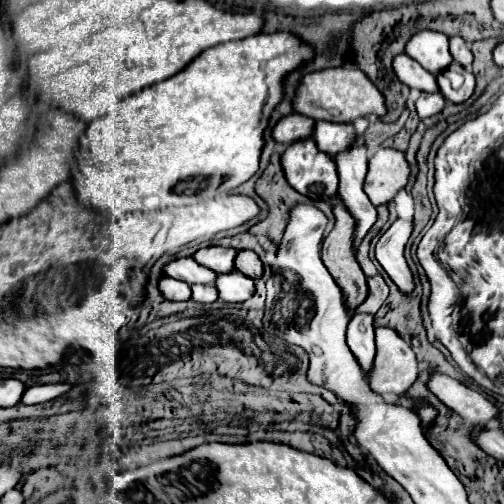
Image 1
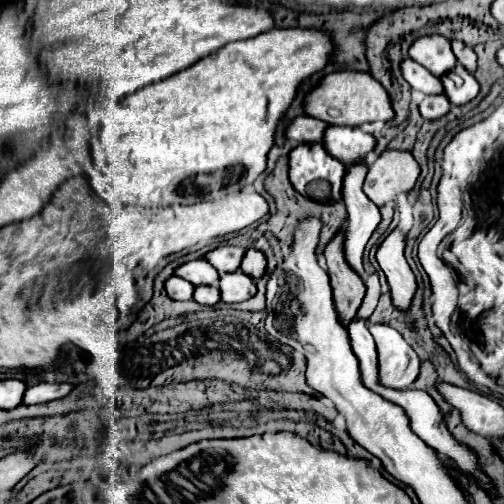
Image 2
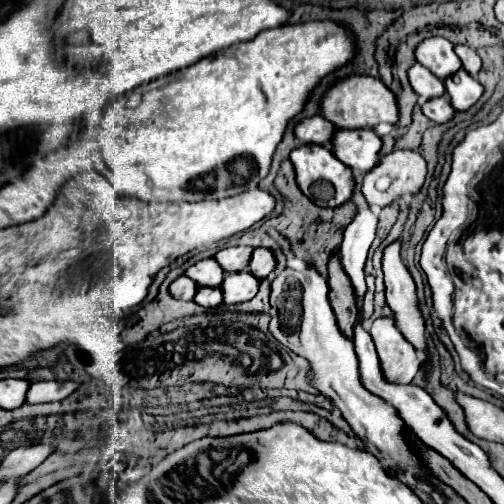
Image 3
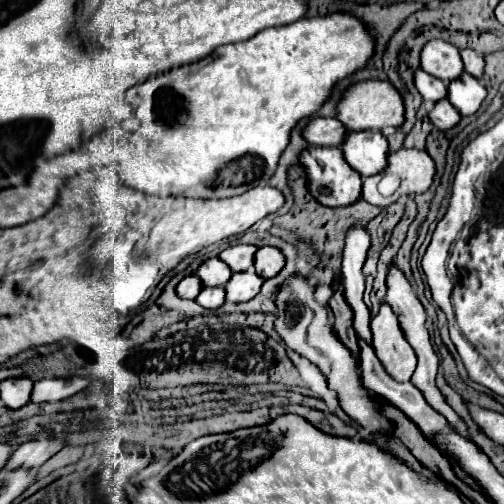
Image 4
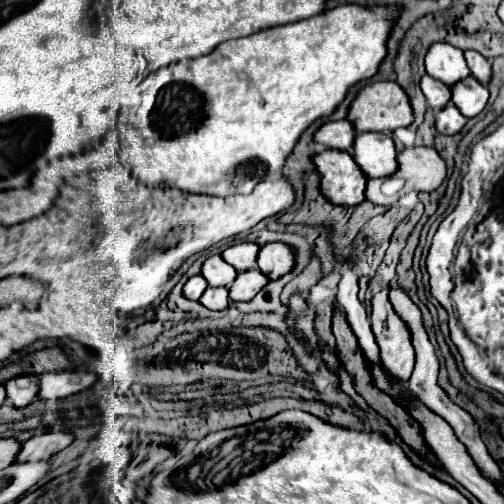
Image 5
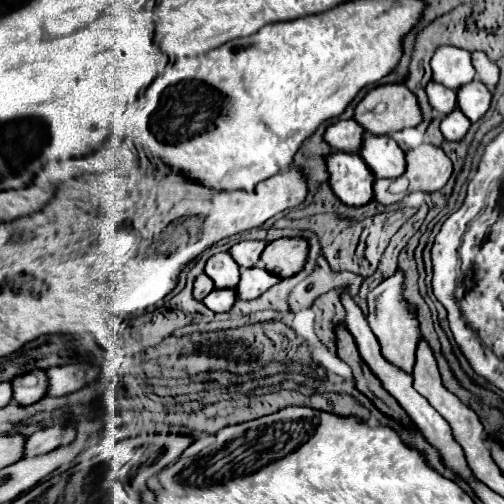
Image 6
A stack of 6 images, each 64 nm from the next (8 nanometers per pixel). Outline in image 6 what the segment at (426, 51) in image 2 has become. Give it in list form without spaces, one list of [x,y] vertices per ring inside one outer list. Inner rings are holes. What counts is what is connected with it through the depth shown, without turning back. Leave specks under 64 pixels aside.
[[[440,46],[430,64],[434,80],[454,92],[460,86],[472,82],[476,76],[476,70],[472,66],[472,54],[456,46]]]

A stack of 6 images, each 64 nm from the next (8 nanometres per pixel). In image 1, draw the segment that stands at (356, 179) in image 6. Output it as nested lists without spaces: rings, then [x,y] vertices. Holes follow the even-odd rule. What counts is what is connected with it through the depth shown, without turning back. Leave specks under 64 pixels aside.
[[[300,140],[292,144],[282,154],[282,168],[284,168],[288,184],[296,192],[312,198],[308,188],[320,182],[324,184],[326,198],[334,200],[338,196],[336,194],[336,184],[338,184],[336,164],[328,154],[320,152],[320,148],[316,148],[312,140]]]

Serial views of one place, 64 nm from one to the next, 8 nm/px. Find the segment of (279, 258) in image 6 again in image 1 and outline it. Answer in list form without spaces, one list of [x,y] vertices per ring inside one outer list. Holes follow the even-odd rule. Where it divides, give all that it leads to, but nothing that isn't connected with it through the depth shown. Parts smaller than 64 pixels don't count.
[[[240,250],[236,256],[236,268],[250,278],[260,278],[264,270],[262,260],[254,250]]]

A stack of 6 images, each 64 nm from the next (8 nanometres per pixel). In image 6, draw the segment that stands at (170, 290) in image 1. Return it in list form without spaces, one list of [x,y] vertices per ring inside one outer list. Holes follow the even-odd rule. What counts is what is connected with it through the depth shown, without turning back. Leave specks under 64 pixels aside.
[[[200,274],[194,282],[194,298],[196,300],[204,300],[204,296],[208,296],[208,292],[214,290],[214,284],[212,284],[212,278],[206,276],[206,274]]]

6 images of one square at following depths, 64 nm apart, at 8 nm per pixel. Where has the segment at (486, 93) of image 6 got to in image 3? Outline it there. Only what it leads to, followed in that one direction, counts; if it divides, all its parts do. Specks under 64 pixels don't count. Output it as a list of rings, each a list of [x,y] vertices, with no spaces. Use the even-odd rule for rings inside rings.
[[[464,70],[458,72],[458,78],[460,78],[458,82],[454,82],[452,78],[446,78],[446,88],[450,90],[448,94],[450,94],[452,106],[458,112],[466,112],[480,100],[480,96],[484,94],[484,88],[476,78],[472,78]]]

